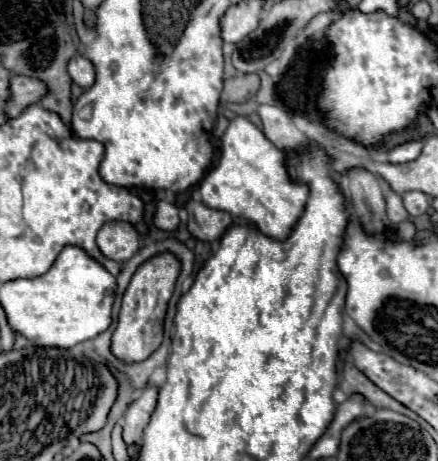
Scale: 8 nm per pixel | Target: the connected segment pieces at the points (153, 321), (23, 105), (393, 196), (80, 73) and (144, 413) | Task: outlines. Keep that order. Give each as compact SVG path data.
M165 251L165 253L159 253L151 259L147 259L135 271L135 275L133 275L133 279L131 279L131 283L123 295L123 303L121 303L121 311L119 311L119 323L117 323L117 329L113 333L113 341L111 341L111 351L119 359L143 361L153 351L159 349L159 345L163 341L163 319L165 319L167 303L173 295L179 271L181 271L181 263L171 251Z
M13 75L11 77L11 99L7 103L7 117L19 117L27 107L39 103L49 87L47 83L35 79L35 77L23 77L23 75Z
M389 191L389 195L387 195L387 217L393 225L399 225L399 223L407 221L407 211L403 209L401 197L393 191Z
M75 55L71 61L69 61L69 75L71 79L83 87L83 89L89 89L93 83L95 83L95 67L89 59L85 59L83 55Z
M149 387L145 389L145 393L127 409L125 417L123 417L123 441L127 445L139 443L143 437L143 429L151 417L151 413L155 411L157 405L157 389Z

